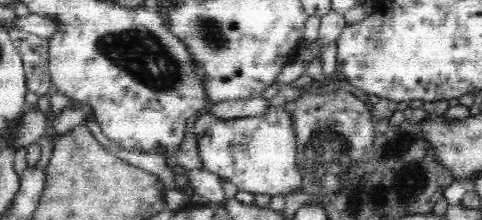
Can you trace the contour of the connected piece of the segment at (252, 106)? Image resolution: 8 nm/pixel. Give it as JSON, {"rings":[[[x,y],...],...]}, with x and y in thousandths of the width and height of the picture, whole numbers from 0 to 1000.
{"rings":[[[504,445],[494,455],[459,455],[438,468],[434,505],[452,541],[508,536],[539,527],[558,495],[558,455],[531,445]]]}

